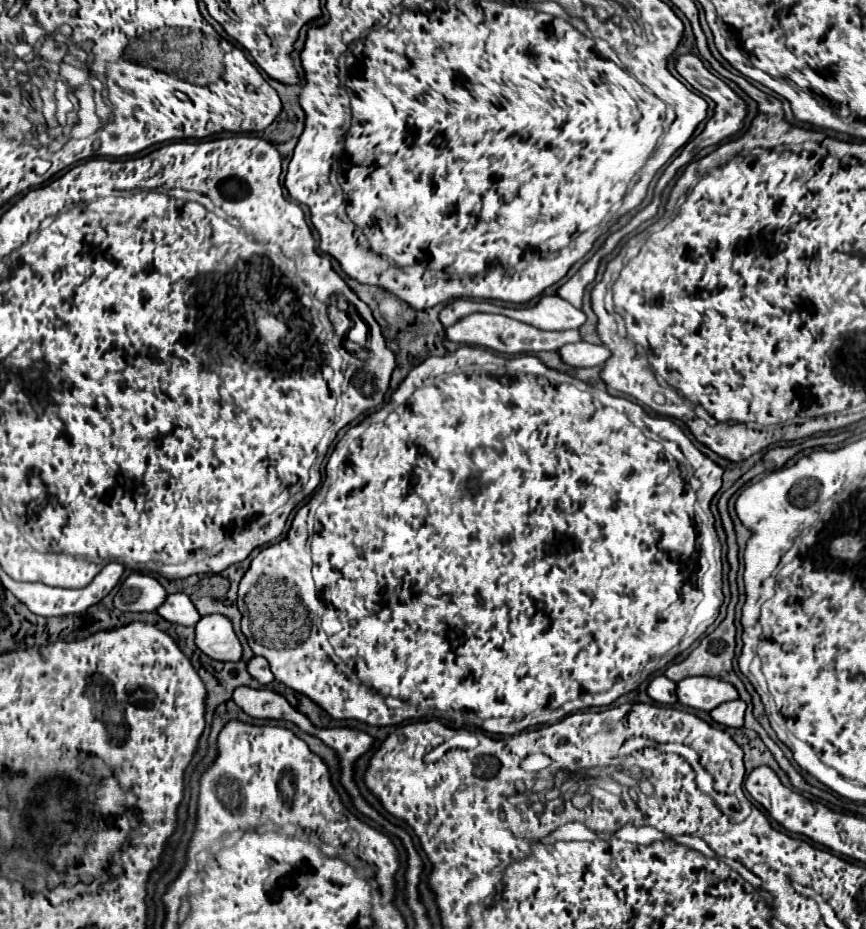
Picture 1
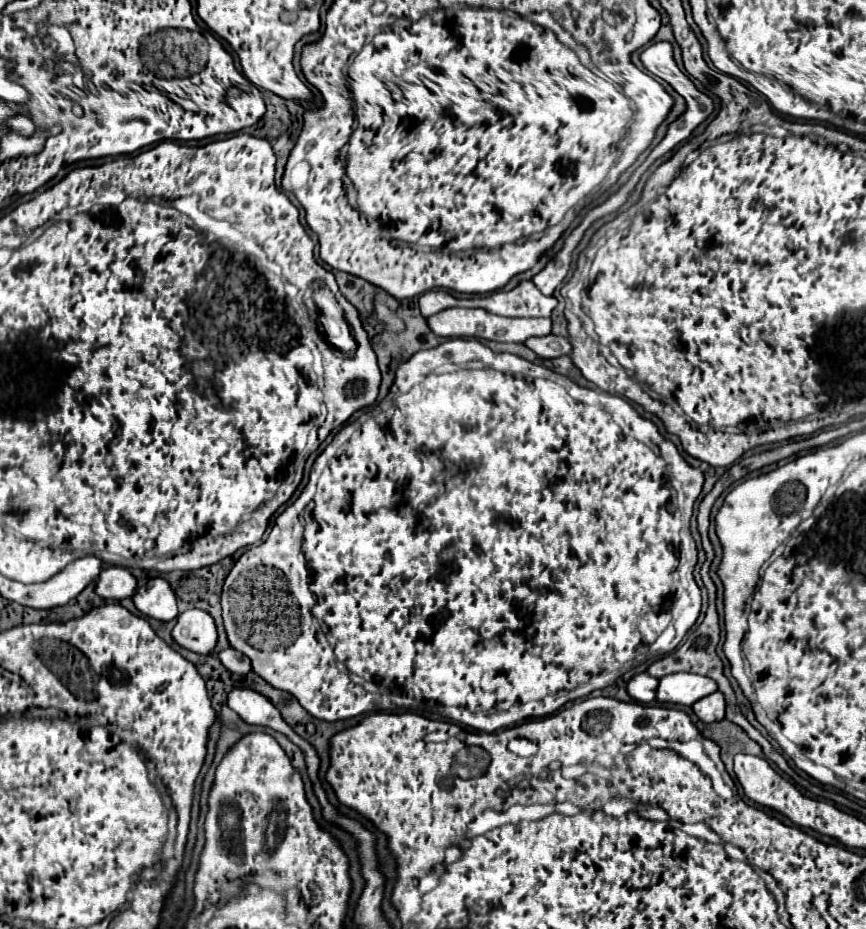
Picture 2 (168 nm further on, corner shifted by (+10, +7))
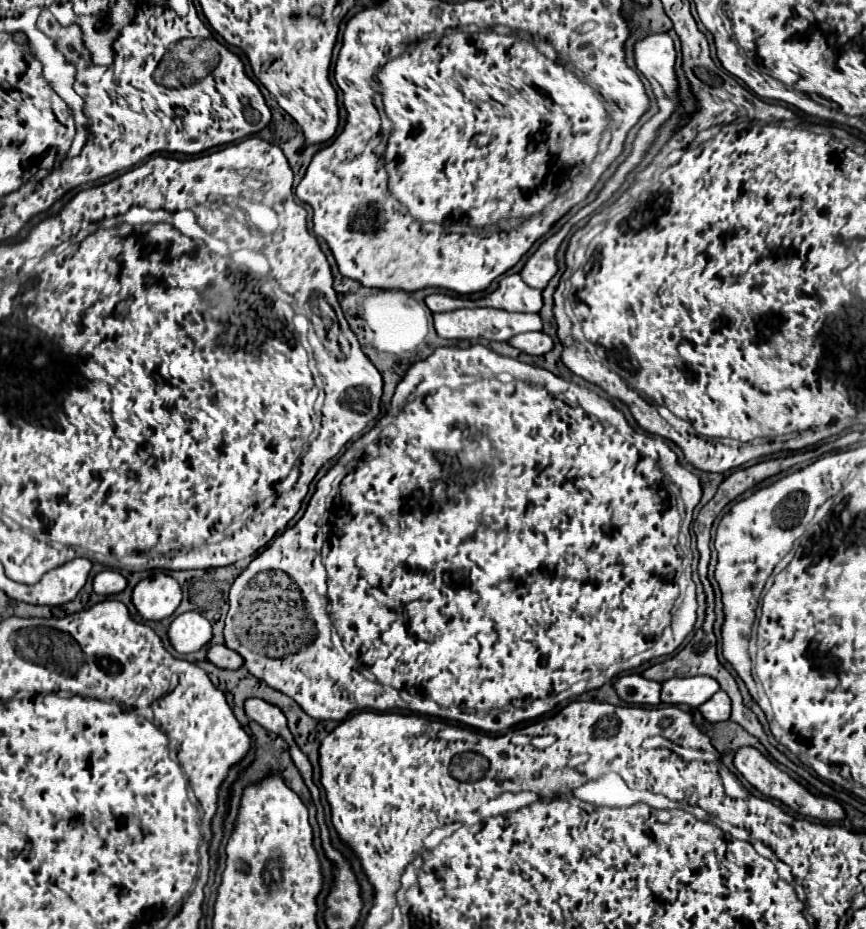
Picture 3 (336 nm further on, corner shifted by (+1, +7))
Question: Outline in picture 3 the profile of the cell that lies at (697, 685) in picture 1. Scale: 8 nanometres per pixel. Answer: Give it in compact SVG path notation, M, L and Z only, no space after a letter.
M709 676L671 678L671 680L663 682L661 702L665 702L665 704L687 704L691 708L699 708L705 700L709 700L719 690L721 690L719 684Z

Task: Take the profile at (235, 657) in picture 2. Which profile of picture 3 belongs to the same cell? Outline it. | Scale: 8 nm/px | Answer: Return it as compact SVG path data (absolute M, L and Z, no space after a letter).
M211 646L207 652L209 662L213 662L219 668L225 670L239 670L243 668L243 660L239 654L235 654L235 650L227 648L227 646Z

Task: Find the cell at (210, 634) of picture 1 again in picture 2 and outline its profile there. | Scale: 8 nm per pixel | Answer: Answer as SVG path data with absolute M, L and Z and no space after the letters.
M186 610L176 616L172 638L180 648L196 654L208 654L216 646L214 620L204 610Z

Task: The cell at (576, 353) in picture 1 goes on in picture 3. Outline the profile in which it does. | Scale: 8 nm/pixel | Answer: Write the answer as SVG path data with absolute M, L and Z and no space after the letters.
M527 332L527 334L513 336L509 344L527 352L527 354L531 354L531 356L543 356L543 354L551 352L553 338L545 332Z

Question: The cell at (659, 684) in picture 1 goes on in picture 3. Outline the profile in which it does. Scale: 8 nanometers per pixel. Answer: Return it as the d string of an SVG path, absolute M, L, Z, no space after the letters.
M629 674L619 680L615 680L615 690L619 698L627 704L639 704L639 706L659 706L659 694L661 684L643 678L641 674Z

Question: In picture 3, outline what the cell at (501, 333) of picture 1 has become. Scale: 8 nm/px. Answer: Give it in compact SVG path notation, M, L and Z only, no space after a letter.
M471 308L471 310L451 310L443 314L435 314L435 330L441 338L447 340L471 340L471 338L485 338L485 340L511 340L511 336L523 332L543 330L543 320L539 314L513 314L505 310L493 308Z

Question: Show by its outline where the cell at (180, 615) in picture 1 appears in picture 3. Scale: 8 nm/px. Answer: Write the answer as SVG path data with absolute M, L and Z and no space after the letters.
M159 572L135 586L133 604L145 620L165 620L181 604L181 588L175 578Z

